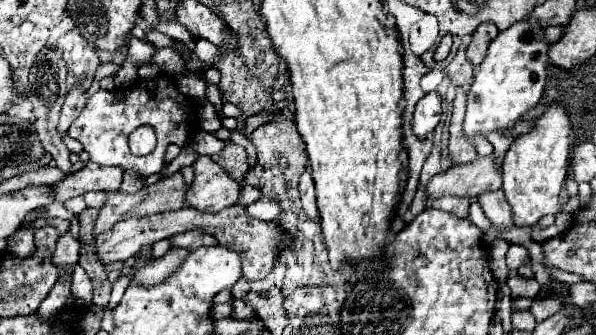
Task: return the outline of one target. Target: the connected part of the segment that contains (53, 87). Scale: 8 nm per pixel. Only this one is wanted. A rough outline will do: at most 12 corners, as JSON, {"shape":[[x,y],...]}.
{"shape":[[44,47],[30,67],[26,97],[42,147],[72,173],[58,137],[68,93],[64,61]]}

